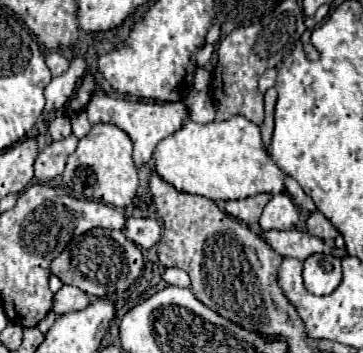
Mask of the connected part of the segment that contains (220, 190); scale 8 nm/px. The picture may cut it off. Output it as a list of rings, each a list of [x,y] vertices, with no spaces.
[[[232,116],[222,122],[196,124],[190,118],[182,128],[166,136],[154,150],[152,170],[182,192],[206,196],[210,200],[238,200],[260,192],[282,194],[284,174],[268,156],[260,128],[244,116]]]

